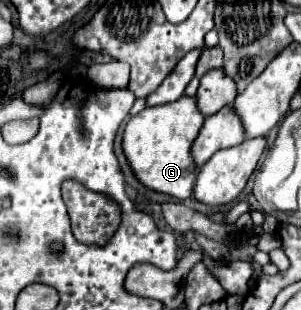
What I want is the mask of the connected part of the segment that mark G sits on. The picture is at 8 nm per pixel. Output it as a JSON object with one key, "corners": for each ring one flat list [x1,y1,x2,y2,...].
{"corners":[[182,96,160,106,146,106,142,112,132,116,122,134,122,150,138,182,176,200,190,198,192,182,198,174,198,166,190,156,190,148,202,124,204,116,200,116,200,112,196,110,196,98,190,96]]}

